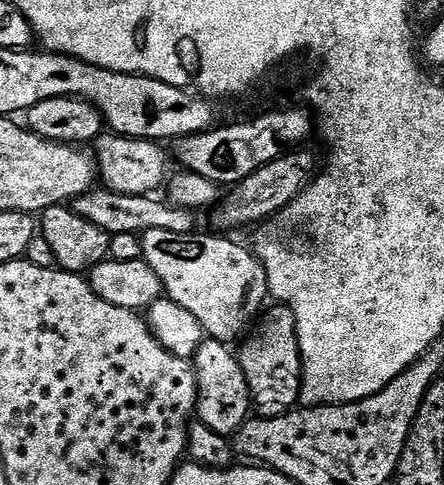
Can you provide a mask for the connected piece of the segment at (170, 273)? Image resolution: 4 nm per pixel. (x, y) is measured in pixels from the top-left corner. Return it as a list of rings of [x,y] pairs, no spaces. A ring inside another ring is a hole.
[[[149,229],[141,234],[140,240],[144,259],[160,275],[169,300],[180,303],[184,311],[192,311],[207,338],[238,343],[259,320],[258,312],[267,308],[271,285],[265,267],[255,254],[253,257],[244,246],[229,241],[226,238],[229,236],[218,236],[222,237],[213,237],[205,231],[173,233]]]

